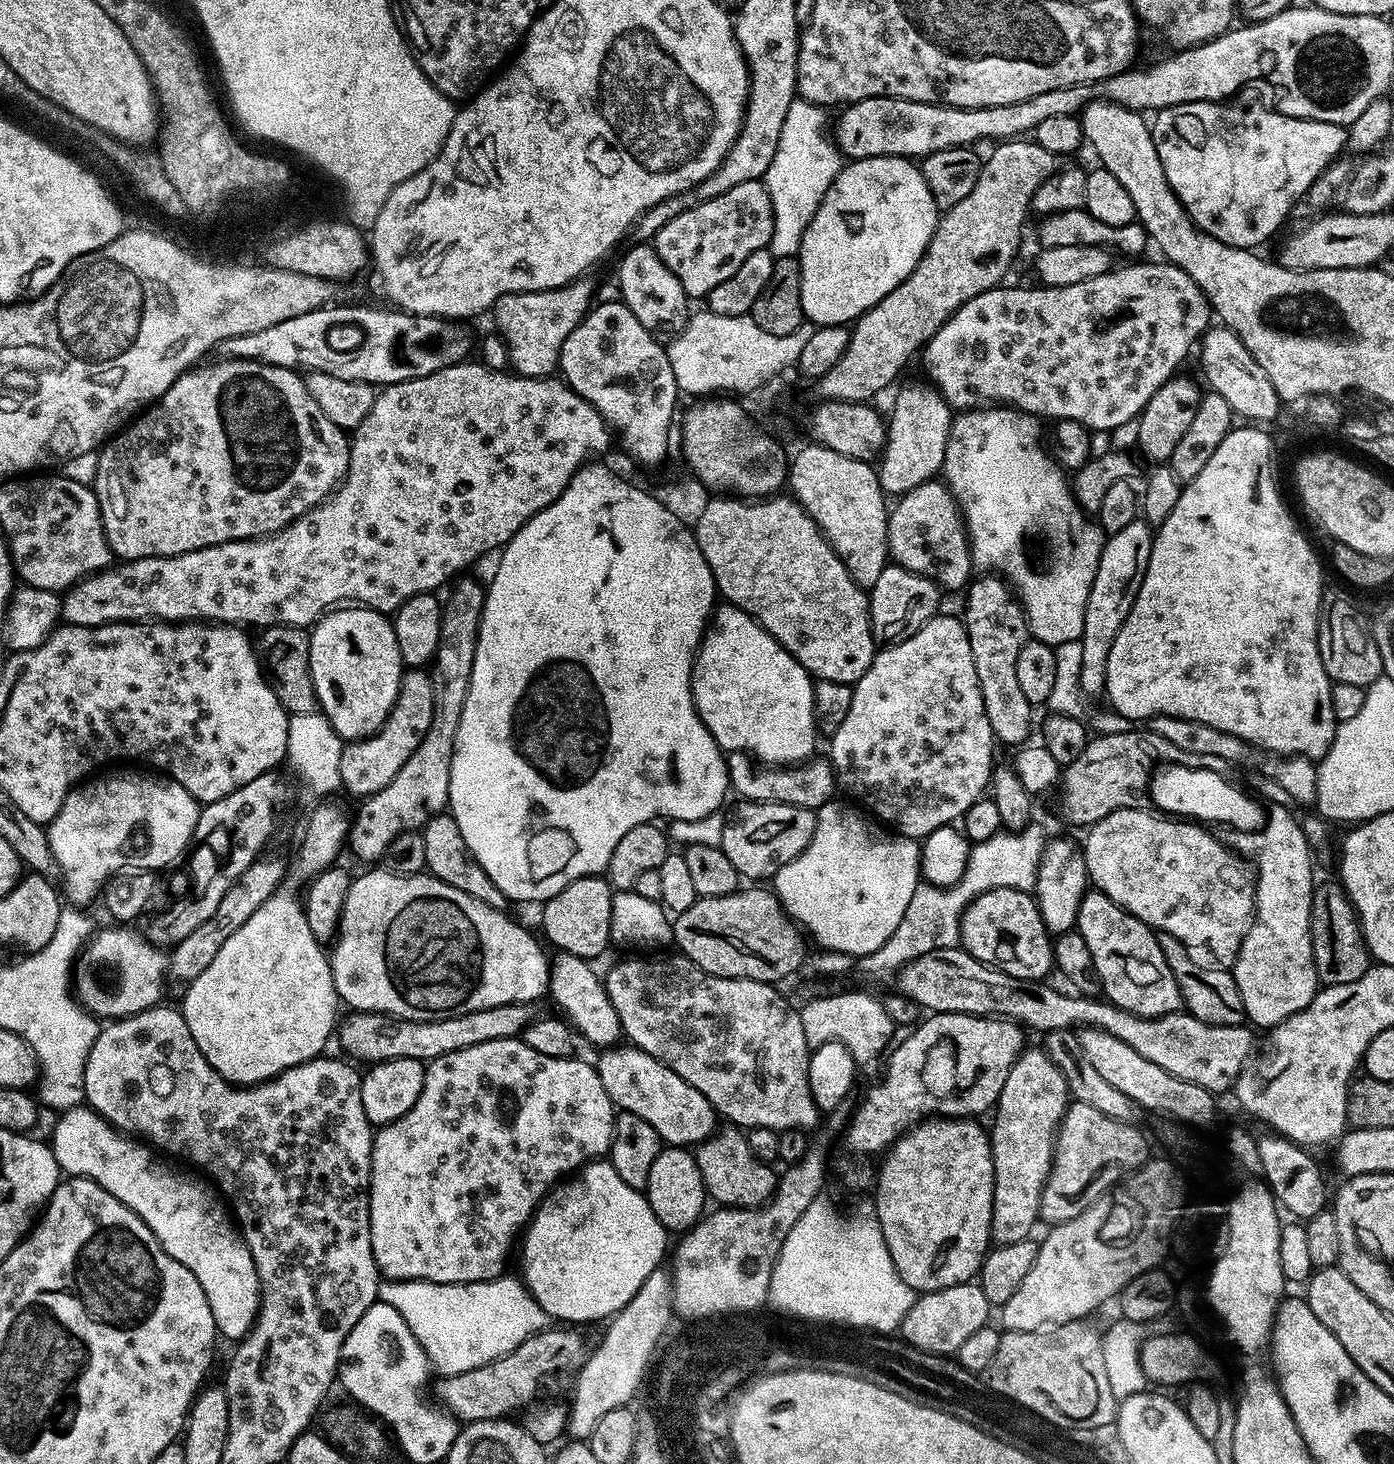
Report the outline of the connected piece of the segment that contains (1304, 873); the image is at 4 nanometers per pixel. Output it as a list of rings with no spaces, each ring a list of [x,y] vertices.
[[[1276,804],[1267,809],[1267,820],[1261,829],[1243,832],[1229,826],[1215,829],[1214,835],[1227,848],[1249,861],[1256,874],[1256,910],[1248,925],[1248,933],[1244,935],[1242,946],[1236,955],[1236,963],[1230,971],[1238,986],[1238,994],[1242,994],[1244,1015],[1249,1025],[1257,1029],[1271,1030],[1286,1018],[1298,1014],[1310,1002],[1318,991],[1316,967],[1312,957],[1312,858],[1314,851],[1308,844],[1306,834],[1298,816],[1288,808]]]

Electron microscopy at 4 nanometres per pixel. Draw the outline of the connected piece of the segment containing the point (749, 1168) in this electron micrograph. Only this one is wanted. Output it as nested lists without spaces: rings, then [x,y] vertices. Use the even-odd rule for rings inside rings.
[[[724,1126],[707,1140],[695,1145],[696,1165],[702,1174],[705,1193],[726,1208],[759,1208],[776,1194],[778,1176],[769,1165],[761,1164],[748,1145],[748,1137],[735,1126]]]

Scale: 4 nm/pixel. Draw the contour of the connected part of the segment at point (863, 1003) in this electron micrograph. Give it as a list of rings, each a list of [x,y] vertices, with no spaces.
[[[836,992],[833,996],[822,996],[810,1001],[805,1008],[801,1007],[799,1014],[805,1045],[844,1044],[858,1062],[872,1060],[875,1056],[883,1057],[893,1043],[894,1025],[890,1014],[886,1014],[884,1001],[880,998],[875,1000],[868,992]]]

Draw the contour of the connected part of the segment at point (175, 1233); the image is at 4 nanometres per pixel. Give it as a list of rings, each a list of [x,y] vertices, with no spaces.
[[[87,1106],[61,1111],[58,1118],[60,1121],[52,1128],[50,1147],[61,1173],[94,1181],[98,1186],[102,1186],[102,1190],[114,1194],[118,1202],[134,1210],[134,1214],[138,1214],[138,1218],[142,1218],[142,1222],[150,1226],[150,1230],[160,1241],[162,1250],[166,1250],[170,1258],[182,1262],[182,1266],[186,1266],[186,1270],[190,1270],[194,1278],[198,1278],[198,1286],[202,1286],[206,1302],[210,1302],[210,1314],[214,1314],[217,1333],[223,1339],[225,1336],[226,1339],[232,1340],[231,1342],[243,1340],[260,1313],[260,1283],[248,1244],[234,1223],[229,1209],[214,1191],[213,1185],[199,1175],[187,1176],[168,1164],[159,1164],[156,1161],[157,1153],[147,1143],[121,1134]]]

